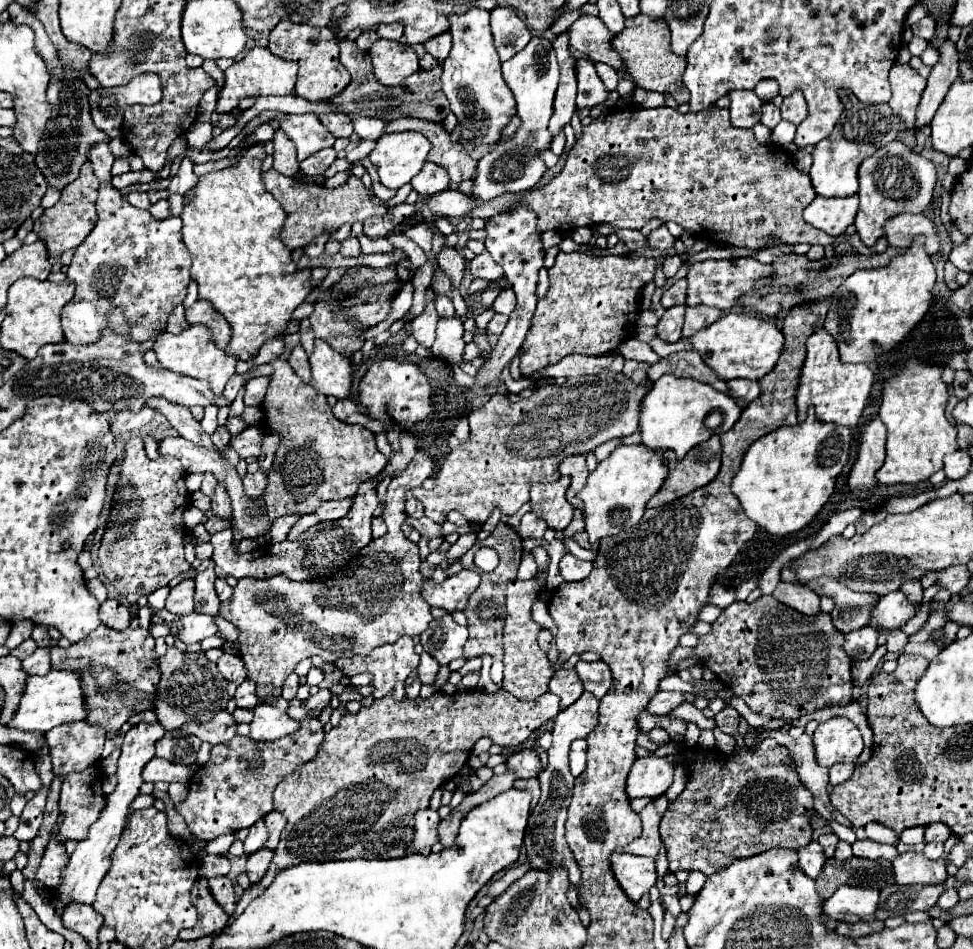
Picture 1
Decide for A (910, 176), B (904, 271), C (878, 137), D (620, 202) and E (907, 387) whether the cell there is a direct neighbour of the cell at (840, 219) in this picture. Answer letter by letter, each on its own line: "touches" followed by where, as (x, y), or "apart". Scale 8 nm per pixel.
A: touches (857, 208)
B: apart
C: touches (836, 195)
D: touches (811, 224)
E: apart

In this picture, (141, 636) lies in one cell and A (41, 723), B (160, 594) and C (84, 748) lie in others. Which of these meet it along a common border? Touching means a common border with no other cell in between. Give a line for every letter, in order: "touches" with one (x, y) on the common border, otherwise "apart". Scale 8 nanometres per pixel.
A: touches (80, 684)
B: apart
C: touches (96, 725)

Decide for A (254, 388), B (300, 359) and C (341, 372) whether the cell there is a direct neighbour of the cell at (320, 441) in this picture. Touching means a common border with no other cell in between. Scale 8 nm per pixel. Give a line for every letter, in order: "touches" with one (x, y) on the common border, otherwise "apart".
A: touches (265, 390)
B: touches (296, 373)
C: touches (317, 390)

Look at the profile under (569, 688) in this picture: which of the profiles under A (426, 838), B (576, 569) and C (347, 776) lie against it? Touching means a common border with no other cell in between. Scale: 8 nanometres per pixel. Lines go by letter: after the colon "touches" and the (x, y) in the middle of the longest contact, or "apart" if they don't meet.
A: apart
B: apart
C: touches (556, 696)

